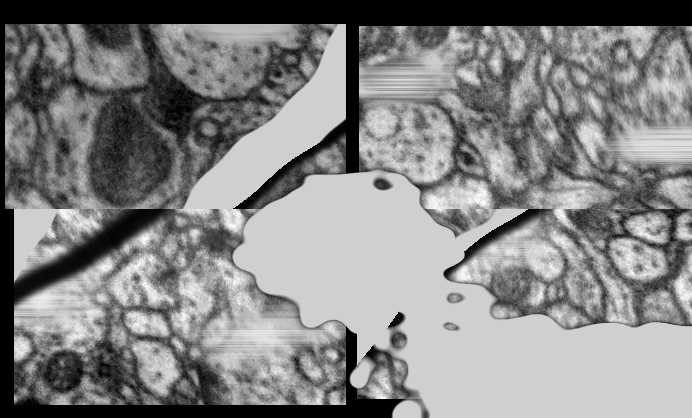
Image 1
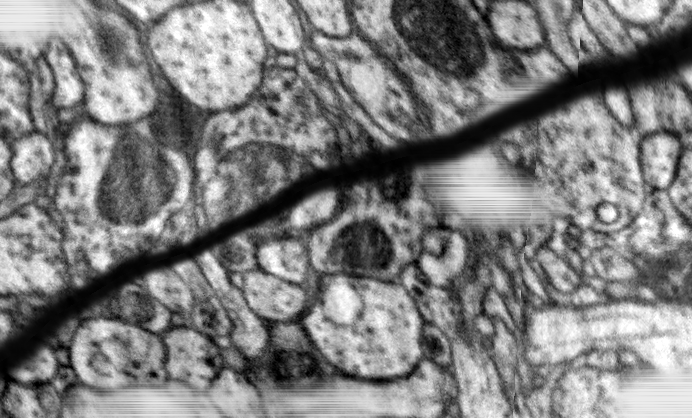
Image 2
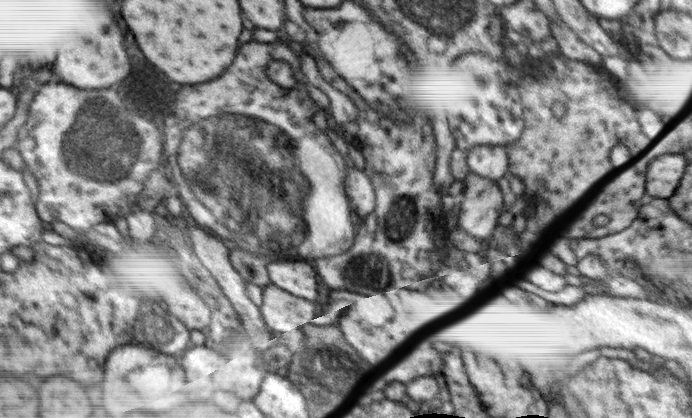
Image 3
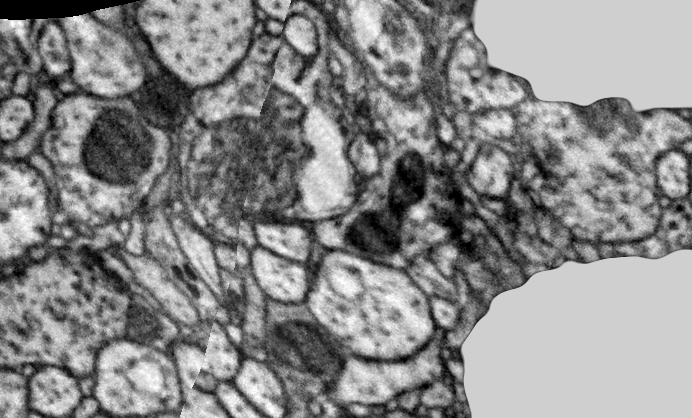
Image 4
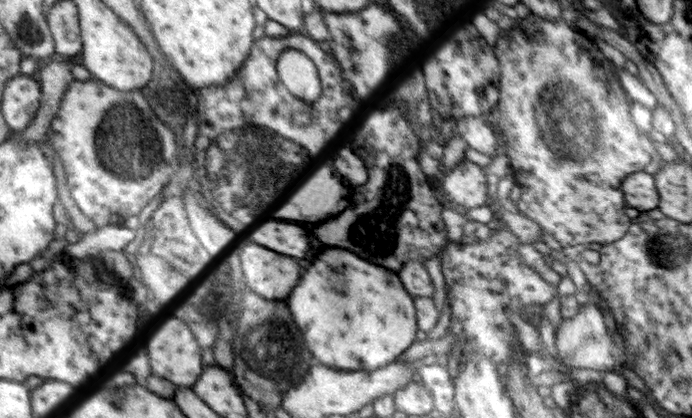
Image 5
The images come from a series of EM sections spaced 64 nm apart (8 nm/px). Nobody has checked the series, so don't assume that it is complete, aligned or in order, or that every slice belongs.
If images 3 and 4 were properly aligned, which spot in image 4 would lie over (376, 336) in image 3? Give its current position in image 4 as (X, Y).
(350, 314)

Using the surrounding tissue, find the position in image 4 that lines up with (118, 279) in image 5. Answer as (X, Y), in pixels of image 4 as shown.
(108, 275)

